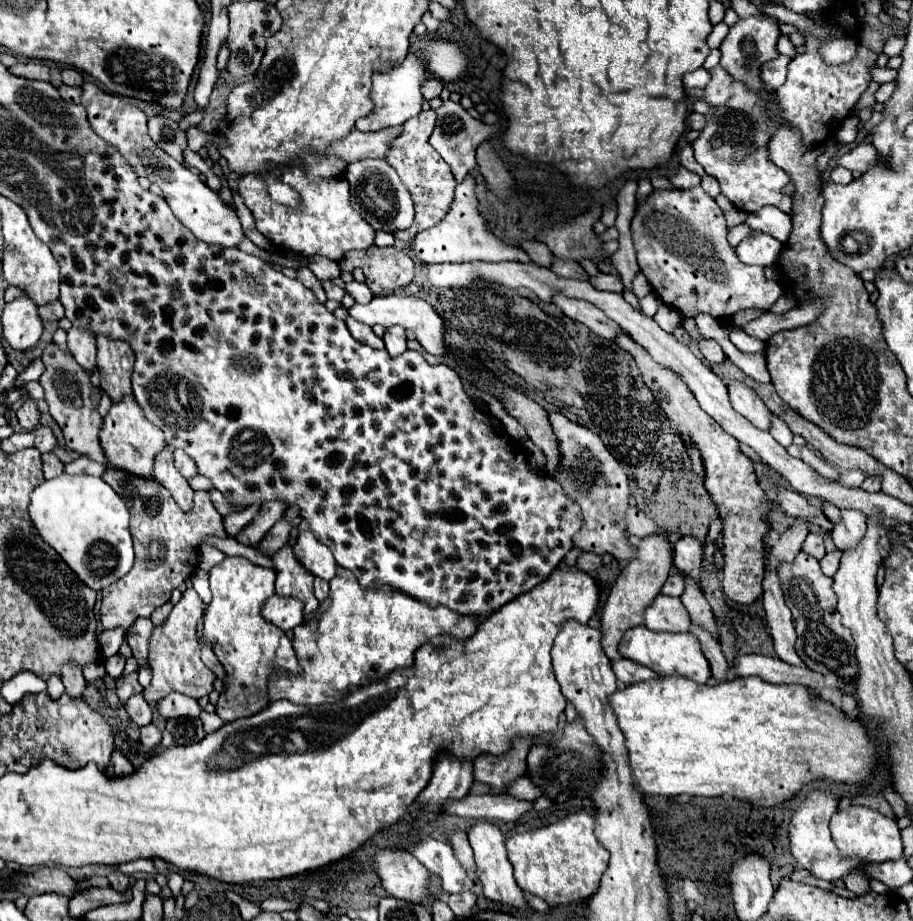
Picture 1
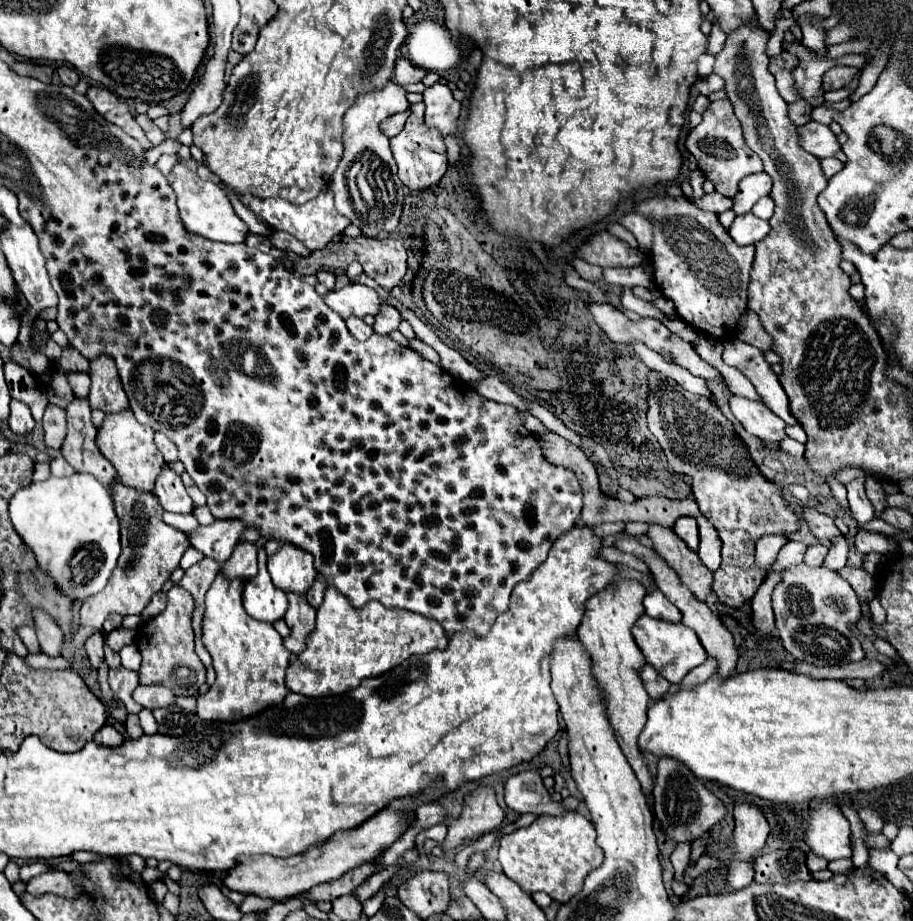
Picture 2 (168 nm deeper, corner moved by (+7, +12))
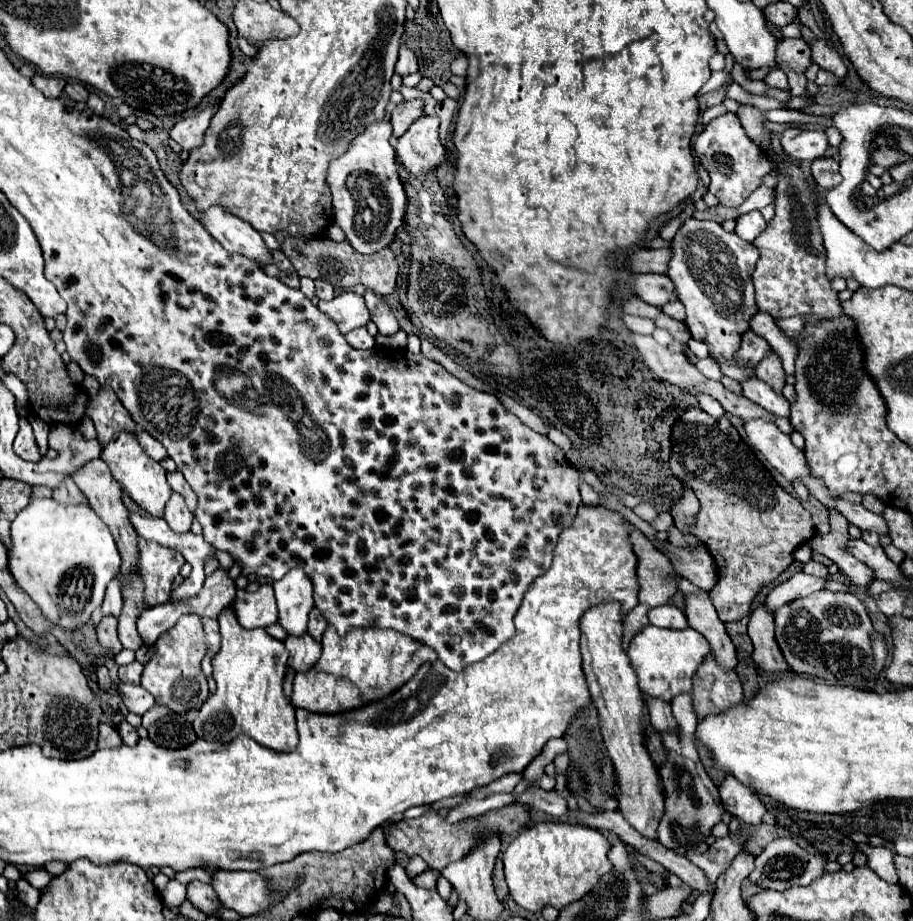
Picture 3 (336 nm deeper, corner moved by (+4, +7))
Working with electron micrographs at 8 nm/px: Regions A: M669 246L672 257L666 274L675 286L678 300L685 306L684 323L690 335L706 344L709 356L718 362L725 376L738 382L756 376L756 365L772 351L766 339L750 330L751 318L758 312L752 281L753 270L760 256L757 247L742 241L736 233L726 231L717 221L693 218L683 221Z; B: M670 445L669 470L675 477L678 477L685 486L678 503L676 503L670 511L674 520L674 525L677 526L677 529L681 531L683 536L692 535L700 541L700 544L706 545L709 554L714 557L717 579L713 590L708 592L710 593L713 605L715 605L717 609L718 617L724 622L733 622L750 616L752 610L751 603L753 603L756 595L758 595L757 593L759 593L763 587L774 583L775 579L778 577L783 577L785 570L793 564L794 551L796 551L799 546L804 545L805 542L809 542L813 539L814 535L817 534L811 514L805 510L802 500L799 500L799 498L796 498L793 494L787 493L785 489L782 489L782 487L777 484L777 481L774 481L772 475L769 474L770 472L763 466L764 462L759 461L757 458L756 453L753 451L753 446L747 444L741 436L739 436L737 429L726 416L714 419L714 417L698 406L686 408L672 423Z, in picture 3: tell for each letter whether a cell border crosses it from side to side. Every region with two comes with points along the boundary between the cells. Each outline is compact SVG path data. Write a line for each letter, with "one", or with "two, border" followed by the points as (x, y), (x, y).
A: two, border (749, 330), (741, 337), (739, 346), (733, 356), (733, 361), (743, 368), (755, 368)
B: two, border (685, 487), (687, 486), (692, 491), (699, 503), (691, 534)

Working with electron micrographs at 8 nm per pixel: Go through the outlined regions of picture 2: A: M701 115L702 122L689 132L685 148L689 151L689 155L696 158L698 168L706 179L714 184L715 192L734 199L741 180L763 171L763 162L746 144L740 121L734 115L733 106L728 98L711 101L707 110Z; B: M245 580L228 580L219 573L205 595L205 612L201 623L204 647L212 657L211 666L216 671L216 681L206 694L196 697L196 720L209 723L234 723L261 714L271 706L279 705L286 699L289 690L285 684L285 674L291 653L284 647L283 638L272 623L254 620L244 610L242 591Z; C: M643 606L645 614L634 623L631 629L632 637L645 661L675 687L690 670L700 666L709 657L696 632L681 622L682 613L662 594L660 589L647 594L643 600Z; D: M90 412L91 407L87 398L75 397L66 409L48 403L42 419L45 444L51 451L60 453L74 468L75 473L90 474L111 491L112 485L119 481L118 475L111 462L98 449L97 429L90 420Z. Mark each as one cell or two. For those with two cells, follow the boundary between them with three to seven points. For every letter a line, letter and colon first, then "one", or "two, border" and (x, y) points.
A: one
B: one
C: two, border (645, 614), (666, 621), (680, 621)
D: two, border (65, 409), (66, 434), (59, 452)

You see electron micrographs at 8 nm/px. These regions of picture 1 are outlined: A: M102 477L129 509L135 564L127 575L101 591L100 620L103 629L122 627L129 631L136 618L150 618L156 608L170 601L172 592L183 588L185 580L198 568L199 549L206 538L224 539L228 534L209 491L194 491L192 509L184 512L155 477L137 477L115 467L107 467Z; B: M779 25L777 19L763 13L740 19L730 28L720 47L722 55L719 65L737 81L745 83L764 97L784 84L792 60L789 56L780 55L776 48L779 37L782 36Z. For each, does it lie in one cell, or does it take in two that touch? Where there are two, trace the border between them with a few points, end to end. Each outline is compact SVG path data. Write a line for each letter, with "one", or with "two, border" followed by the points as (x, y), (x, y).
A: one
B: two, border (780, 55), (769, 59), (759, 68), (759, 79), (768, 92)

